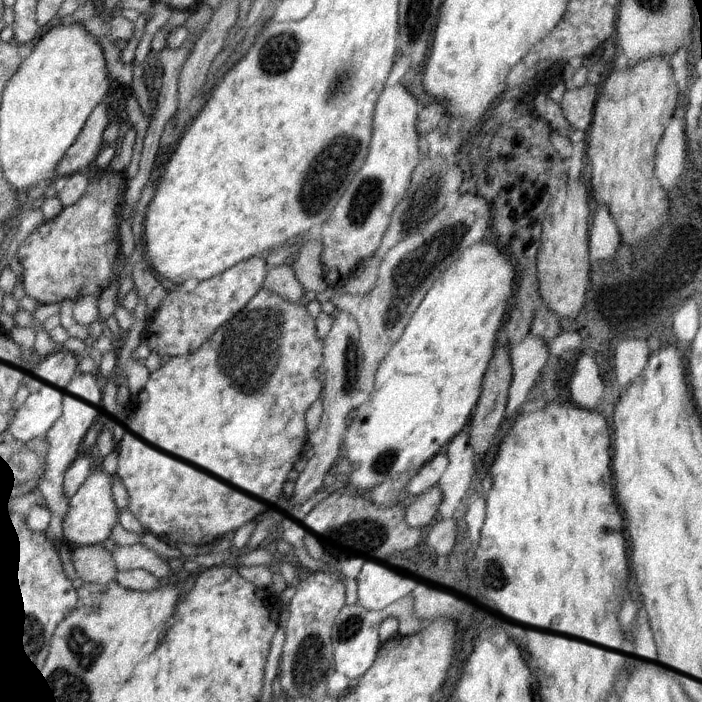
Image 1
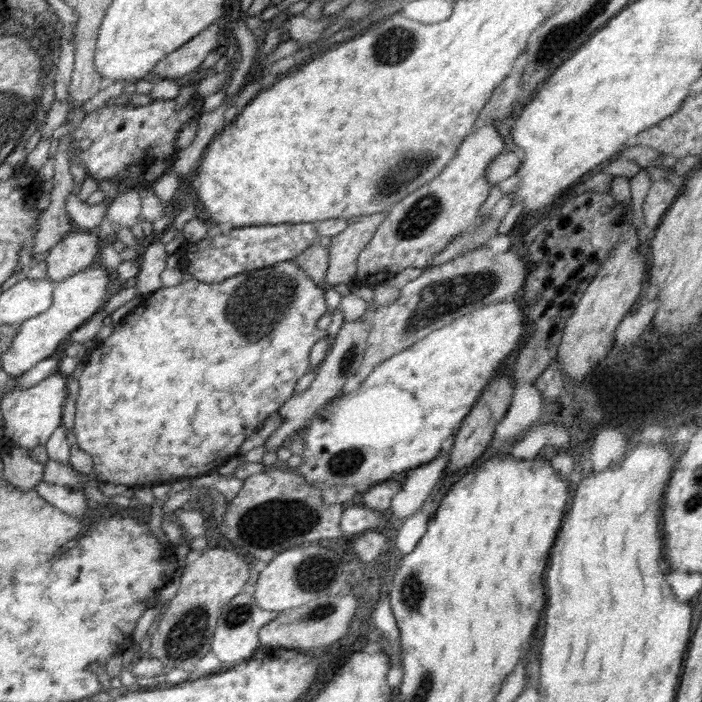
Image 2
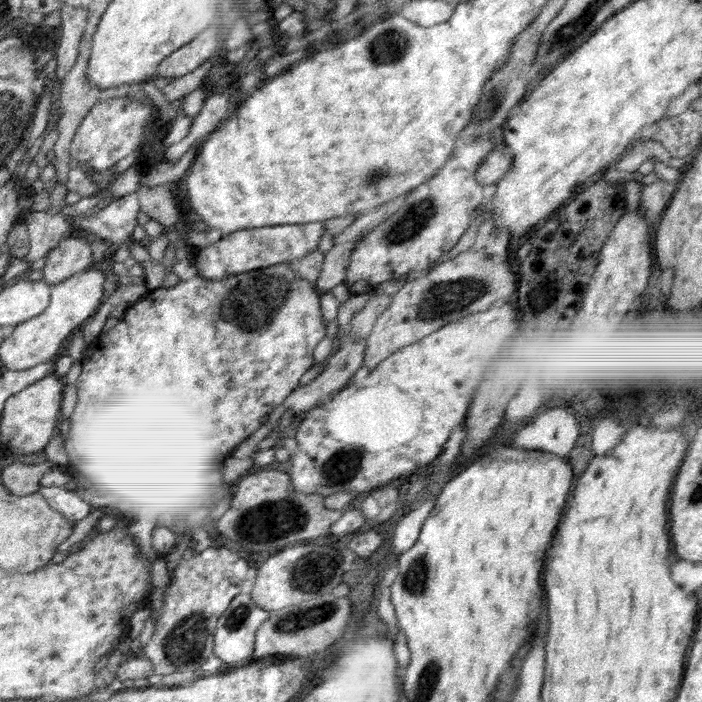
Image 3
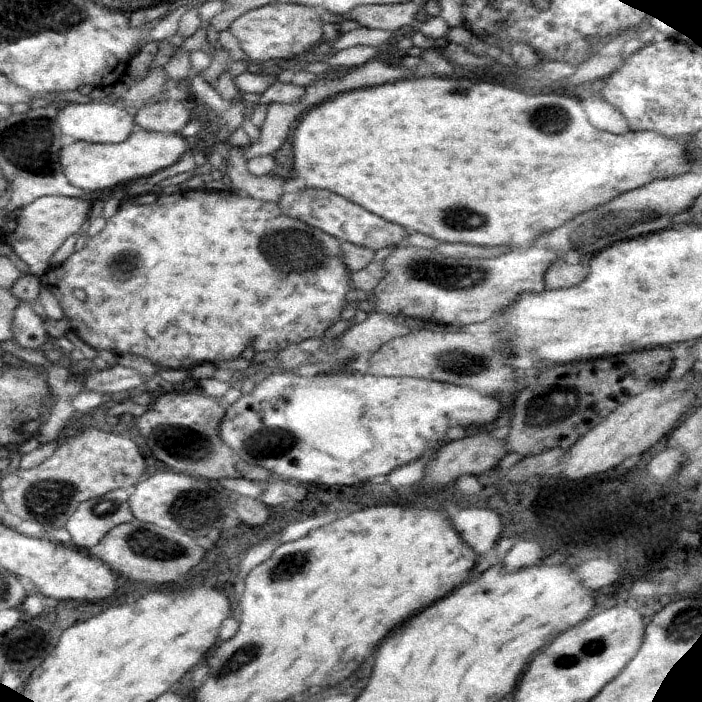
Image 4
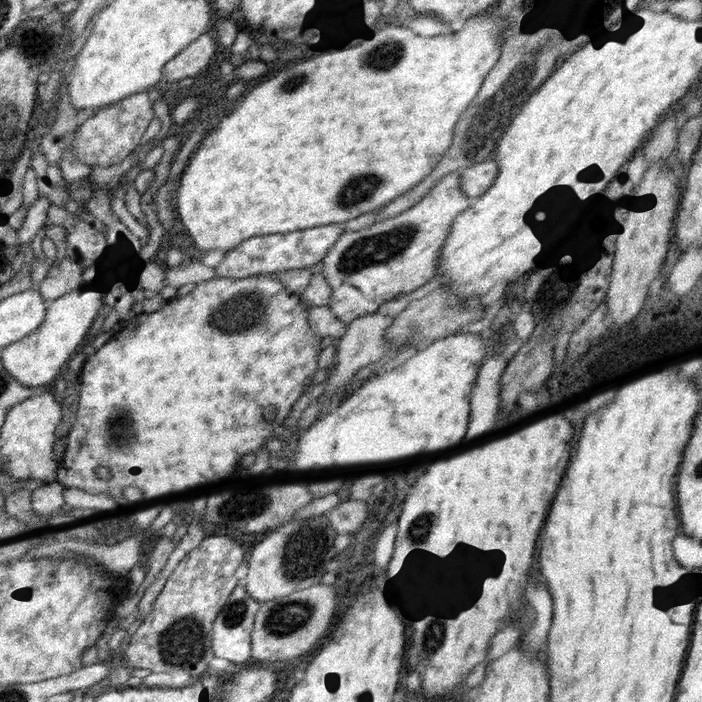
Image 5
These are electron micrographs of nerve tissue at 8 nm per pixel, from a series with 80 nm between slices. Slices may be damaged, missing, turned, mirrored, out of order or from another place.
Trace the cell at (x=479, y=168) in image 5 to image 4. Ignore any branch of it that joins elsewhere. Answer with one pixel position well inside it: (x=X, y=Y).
(x=561, y=274)

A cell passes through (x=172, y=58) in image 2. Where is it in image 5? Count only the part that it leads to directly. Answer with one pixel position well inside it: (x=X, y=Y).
(x=194, y=59)

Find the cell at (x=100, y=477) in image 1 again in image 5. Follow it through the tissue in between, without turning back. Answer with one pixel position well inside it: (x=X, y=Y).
(x=25, y=450)

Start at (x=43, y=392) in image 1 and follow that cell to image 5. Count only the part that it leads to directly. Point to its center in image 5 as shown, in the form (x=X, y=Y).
(x=14, y=318)

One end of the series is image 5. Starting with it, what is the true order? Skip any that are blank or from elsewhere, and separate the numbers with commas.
5, 4, 3, 2, 1

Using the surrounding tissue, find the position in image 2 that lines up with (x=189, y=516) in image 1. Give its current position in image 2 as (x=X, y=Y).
(x=130, y=451)

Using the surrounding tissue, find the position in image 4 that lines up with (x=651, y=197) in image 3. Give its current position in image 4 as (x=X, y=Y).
(x=686, y=393)

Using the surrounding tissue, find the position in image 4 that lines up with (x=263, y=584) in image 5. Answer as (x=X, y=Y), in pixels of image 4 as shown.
(x=144, y=504)

